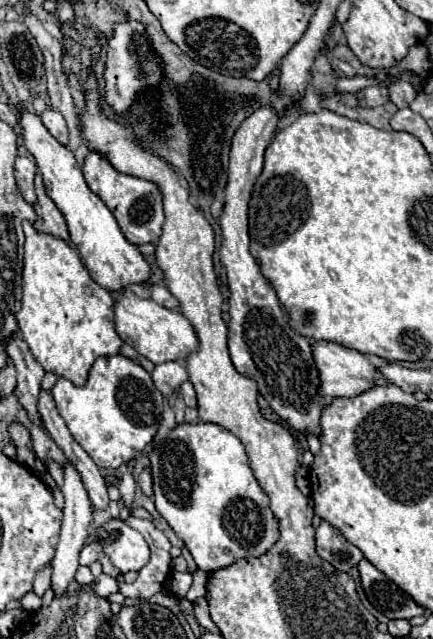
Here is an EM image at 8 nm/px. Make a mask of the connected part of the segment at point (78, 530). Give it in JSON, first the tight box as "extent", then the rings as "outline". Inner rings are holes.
{"extent":[53,466,91,594],"outline":[[[73,466],[65,468],[65,484],[63,484],[61,492],[65,496],[65,508],[63,508],[61,540],[57,544],[57,554],[53,558],[53,590],[55,590],[55,594],[63,594],[67,584],[75,578],[75,572],[79,566],[79,550],[85,544],[85,538],[89,534],[89,522],[91,522],[91,500],[89,500],[87,490],[83,488],[83,482]]]}

